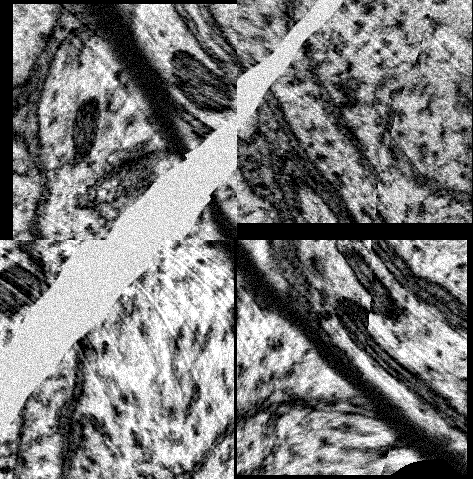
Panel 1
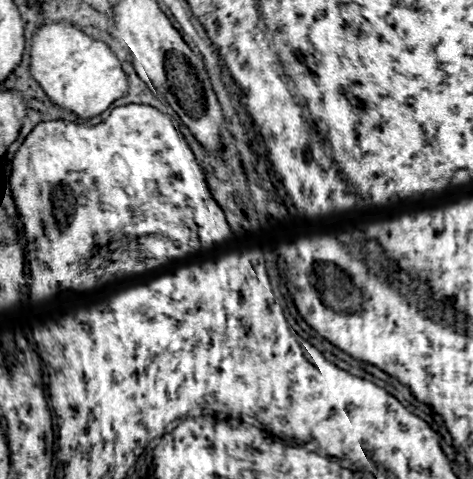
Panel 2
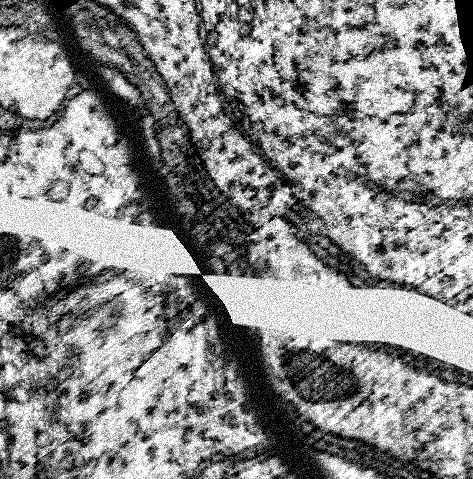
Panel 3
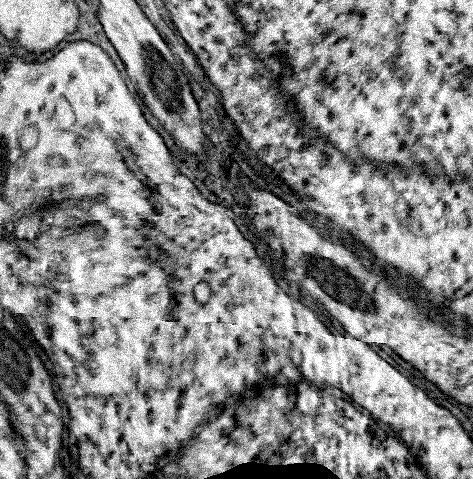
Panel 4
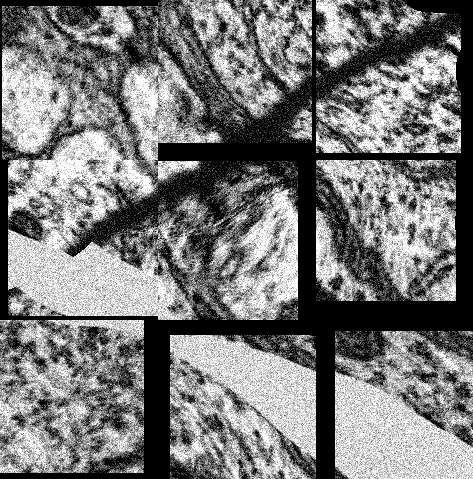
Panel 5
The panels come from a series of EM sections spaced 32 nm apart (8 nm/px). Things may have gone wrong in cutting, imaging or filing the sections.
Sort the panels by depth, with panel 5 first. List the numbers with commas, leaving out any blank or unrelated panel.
5, 3, 4, 1, 2

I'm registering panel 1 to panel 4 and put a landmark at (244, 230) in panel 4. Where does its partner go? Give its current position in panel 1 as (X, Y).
(282, 254)

